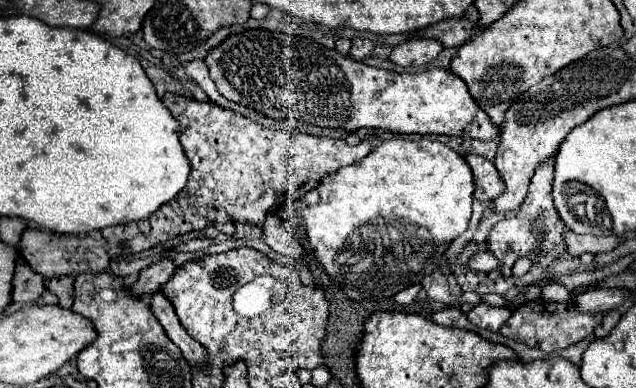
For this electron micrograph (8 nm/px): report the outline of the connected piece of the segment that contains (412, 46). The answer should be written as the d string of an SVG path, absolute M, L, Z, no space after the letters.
M411 39L411 41L405 41L401 45L397 45L391 55L389 55L389 61L395 63L395 65L401 65L401 67L421 67L429 61L433 61L439 53L441 53L441 43L435 41L435 39Z

